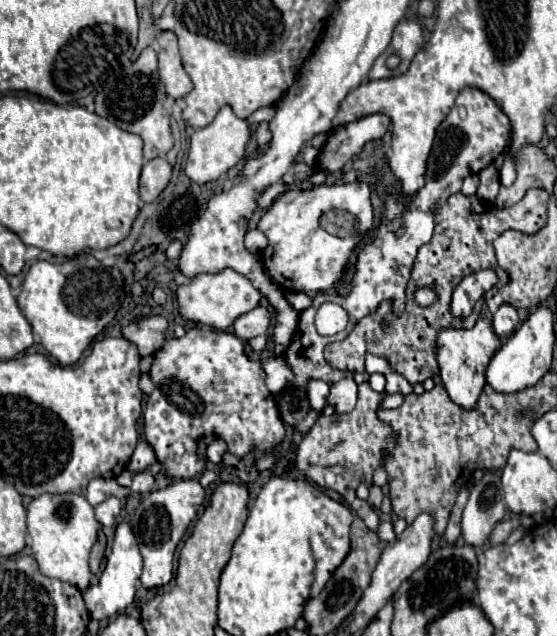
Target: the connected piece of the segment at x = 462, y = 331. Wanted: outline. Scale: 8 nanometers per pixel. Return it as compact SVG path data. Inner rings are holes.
M486 300L474 328L440 328L436 336L436 360L444 388L448 390L452 402L468 410L476 406L476 398L484 388L484 366L488 366L488 358L492 358L492 354L500 348L500 338L492 328L492 314L496 312L496 308L498 306L494 304L494 300Z

